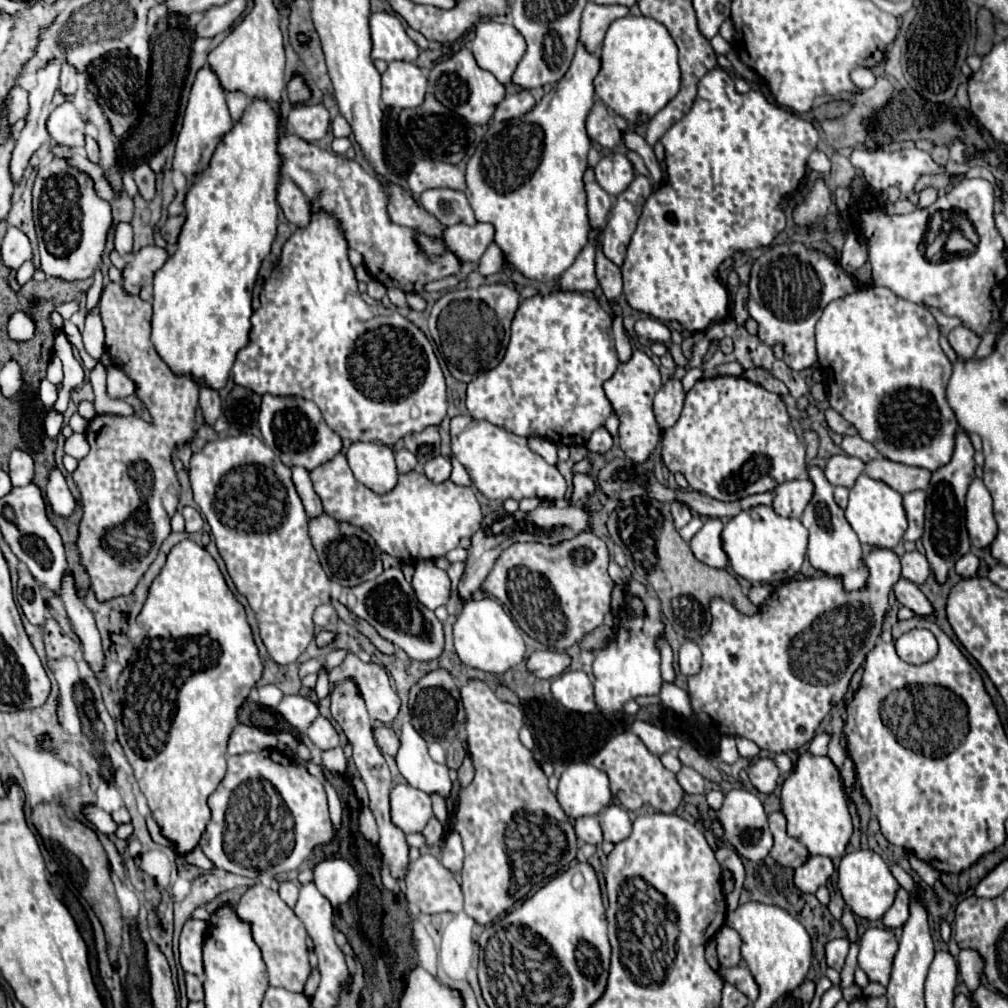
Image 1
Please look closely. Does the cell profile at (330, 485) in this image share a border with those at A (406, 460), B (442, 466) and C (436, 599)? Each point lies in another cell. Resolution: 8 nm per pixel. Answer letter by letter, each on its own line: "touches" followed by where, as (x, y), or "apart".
A: touches (408, 472)
B: touches (432, 480)
C: touches (423, 559)

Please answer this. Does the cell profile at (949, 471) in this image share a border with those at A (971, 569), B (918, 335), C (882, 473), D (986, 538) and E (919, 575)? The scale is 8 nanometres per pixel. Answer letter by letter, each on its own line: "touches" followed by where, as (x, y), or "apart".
A: touches (960, 558)
B: touches (952, 454)
C: touches (928, 482)
D: touches (965, 514)
E: touches (928, 564)

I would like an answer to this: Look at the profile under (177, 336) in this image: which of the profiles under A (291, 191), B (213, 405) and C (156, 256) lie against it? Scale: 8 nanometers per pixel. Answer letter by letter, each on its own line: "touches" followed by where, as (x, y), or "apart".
A: touches (276, 195)
B: touches (209, 387)
C: touches (164, 263)

